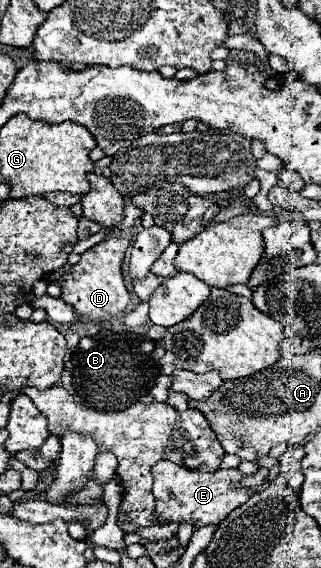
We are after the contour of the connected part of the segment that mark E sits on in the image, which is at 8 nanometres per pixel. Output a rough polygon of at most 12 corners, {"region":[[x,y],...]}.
{"region":[[152,467],[156,517],[196,527],[252,497],[238,469]]}

